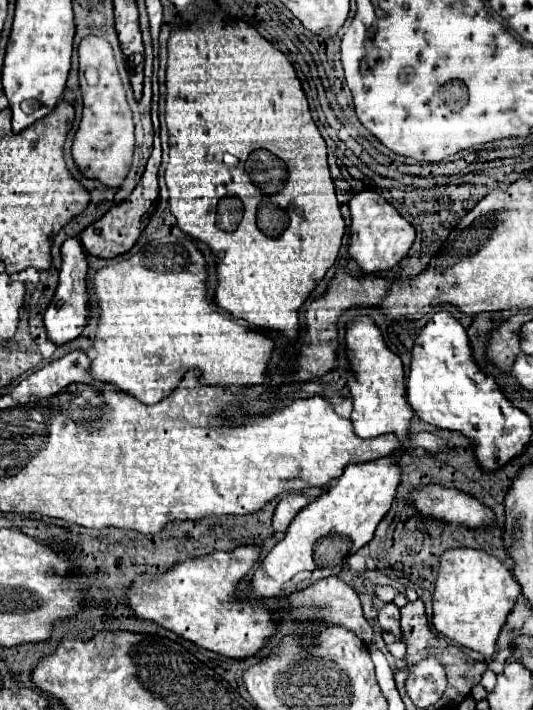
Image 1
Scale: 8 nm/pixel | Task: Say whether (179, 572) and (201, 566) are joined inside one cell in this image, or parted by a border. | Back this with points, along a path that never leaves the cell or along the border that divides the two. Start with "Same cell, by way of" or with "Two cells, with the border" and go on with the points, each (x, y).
Same cell, by way of (191, 573)

